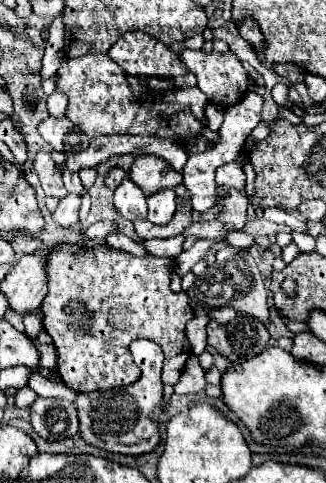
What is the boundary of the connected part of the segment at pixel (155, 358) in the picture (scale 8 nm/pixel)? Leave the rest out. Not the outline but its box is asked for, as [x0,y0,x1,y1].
[74,341,164,455]

